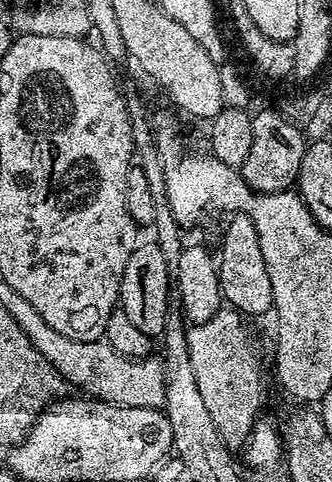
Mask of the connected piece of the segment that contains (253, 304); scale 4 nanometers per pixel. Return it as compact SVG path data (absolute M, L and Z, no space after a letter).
M235 213L233 217L222 234L222 247L216 250L222 297L227 307L237 310L243 316L269 315L274 304L272 280L268 280L268 268L260 252L260 236L256 236L256 224L252 224L247 214Z

